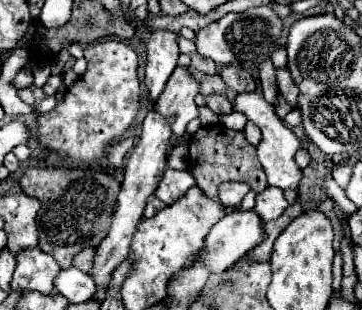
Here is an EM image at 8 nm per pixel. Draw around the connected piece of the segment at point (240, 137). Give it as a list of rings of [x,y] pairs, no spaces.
[[[199,128],[189,142],[189,158],[197,186],[201,186],[213,198],[217,198],[217,186],[223,182],[245,182],[251,186],[253,192],[261,192],[267,188],[267,178],[257,160],[255,146],[251,146],[245,134],[241,132],[231,132],[231,130],[217,132],[209,128]]]

